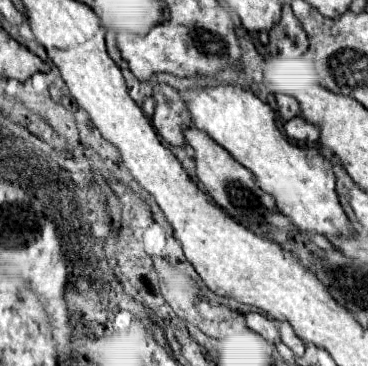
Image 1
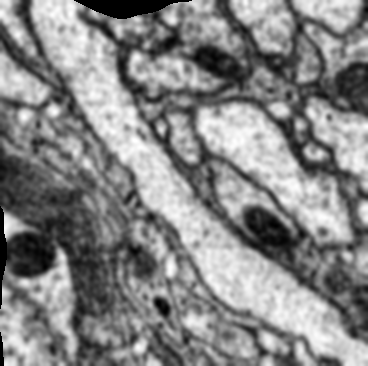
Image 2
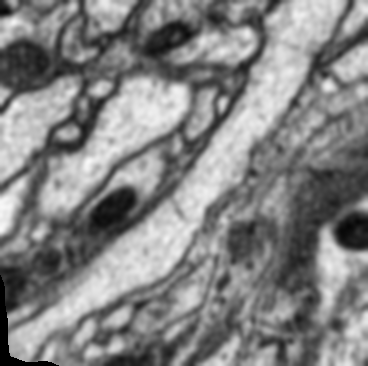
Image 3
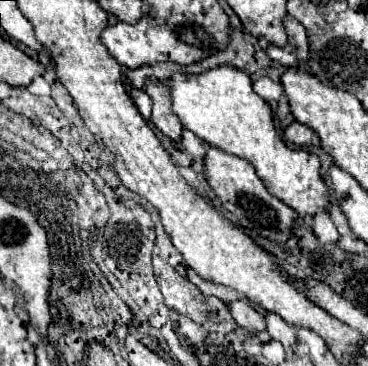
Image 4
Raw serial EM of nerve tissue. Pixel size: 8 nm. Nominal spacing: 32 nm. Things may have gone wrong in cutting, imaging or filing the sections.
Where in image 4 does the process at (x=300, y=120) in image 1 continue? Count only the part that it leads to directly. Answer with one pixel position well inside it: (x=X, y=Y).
(x=299, y=134)

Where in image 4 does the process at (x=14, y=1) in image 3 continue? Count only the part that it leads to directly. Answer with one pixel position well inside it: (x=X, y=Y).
(x=355, y=1)

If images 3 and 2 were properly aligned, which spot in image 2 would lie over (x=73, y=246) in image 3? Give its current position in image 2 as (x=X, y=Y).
(x=311, y=267)

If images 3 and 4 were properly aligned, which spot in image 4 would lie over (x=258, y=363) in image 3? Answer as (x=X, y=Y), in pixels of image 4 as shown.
(x=109, y=363)

